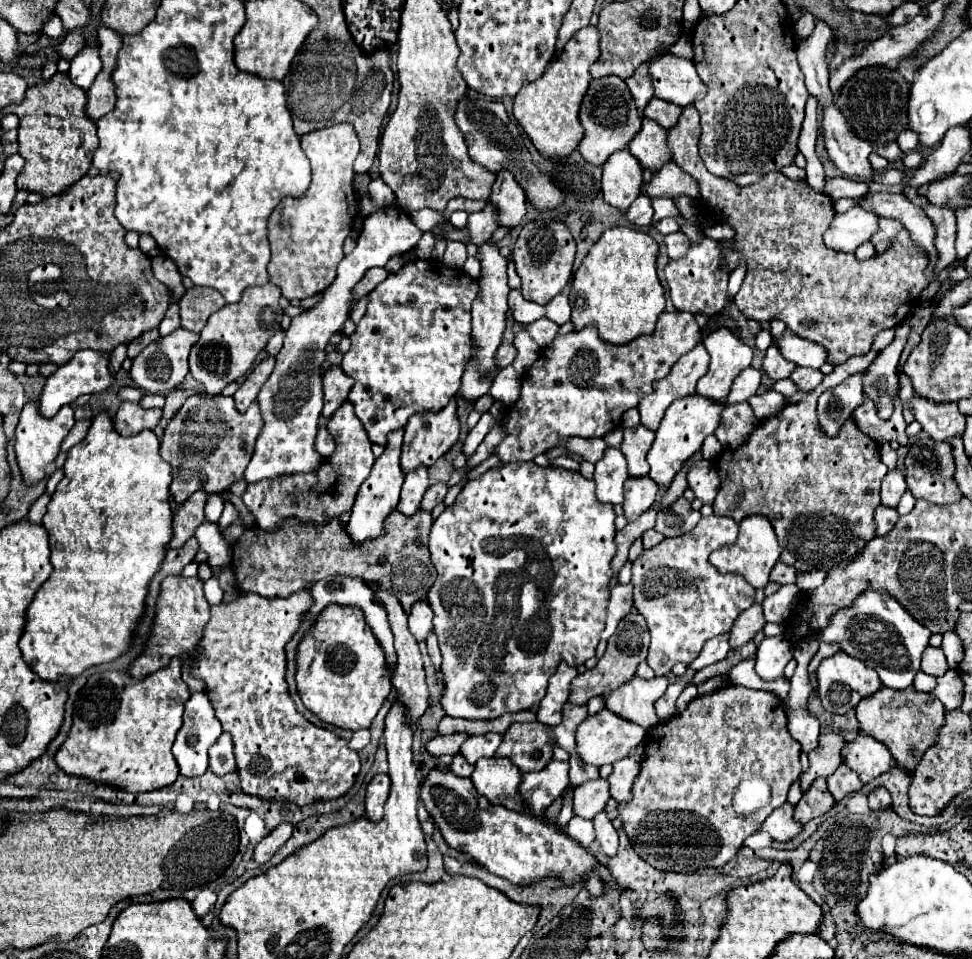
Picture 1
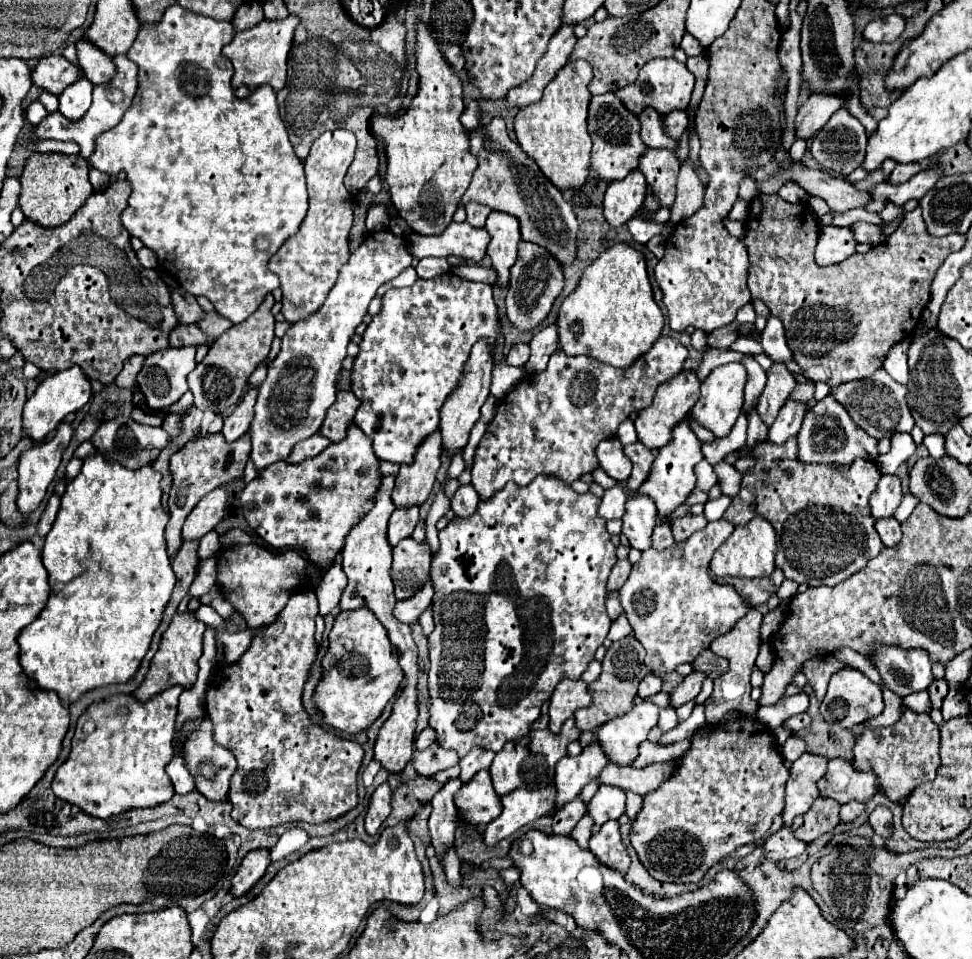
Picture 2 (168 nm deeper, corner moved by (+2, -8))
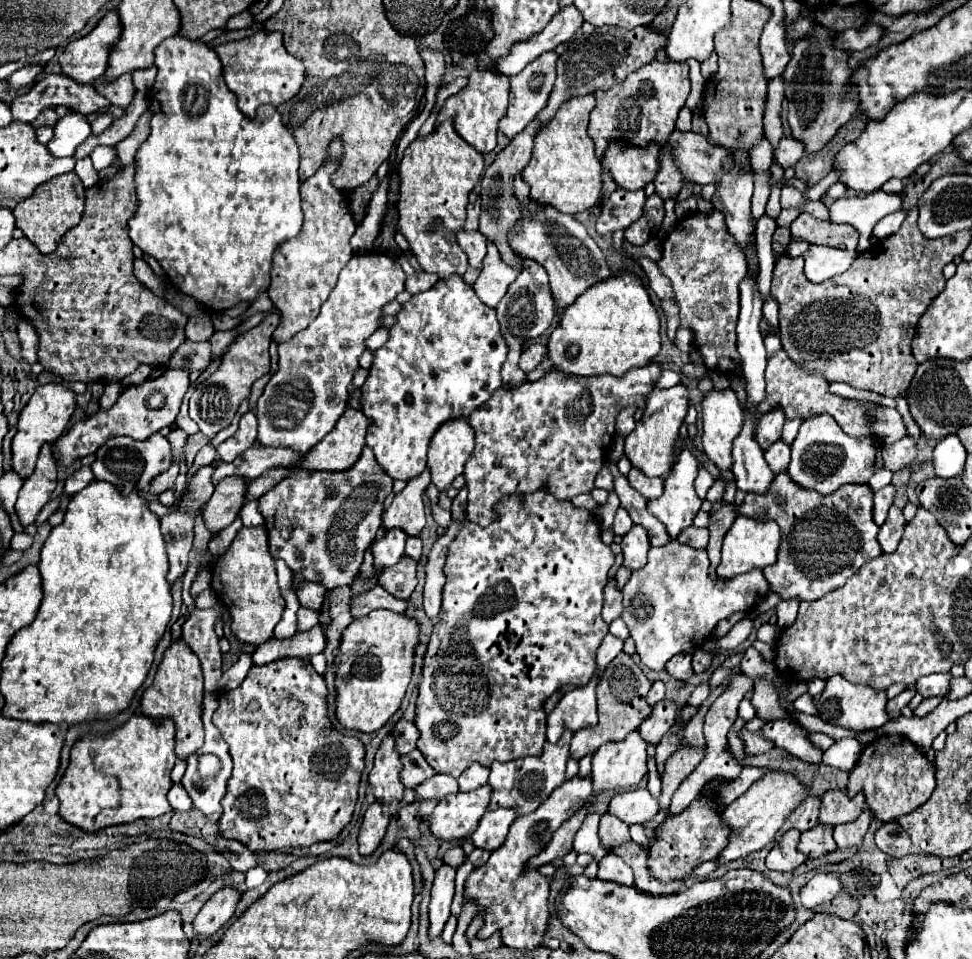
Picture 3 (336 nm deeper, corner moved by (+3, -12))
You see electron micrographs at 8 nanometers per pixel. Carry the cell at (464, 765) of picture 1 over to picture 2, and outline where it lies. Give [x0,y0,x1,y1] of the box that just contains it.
[428,779,462,863]

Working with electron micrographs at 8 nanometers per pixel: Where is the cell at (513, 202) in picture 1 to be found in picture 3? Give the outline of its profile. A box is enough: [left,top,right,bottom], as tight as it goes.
[473,241,519,307]

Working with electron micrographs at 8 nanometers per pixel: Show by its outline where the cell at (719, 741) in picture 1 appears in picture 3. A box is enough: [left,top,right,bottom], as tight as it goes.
[647,777,733,883]

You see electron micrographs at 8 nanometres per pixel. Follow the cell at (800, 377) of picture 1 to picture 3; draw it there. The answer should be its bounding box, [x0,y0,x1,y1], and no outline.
[765,439,789,473]

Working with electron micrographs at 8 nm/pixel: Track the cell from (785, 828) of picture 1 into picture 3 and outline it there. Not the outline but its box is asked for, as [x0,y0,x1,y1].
[773,829,805,871]

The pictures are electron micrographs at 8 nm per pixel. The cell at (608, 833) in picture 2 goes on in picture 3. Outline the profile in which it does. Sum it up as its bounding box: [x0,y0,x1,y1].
[597,851,633,885]

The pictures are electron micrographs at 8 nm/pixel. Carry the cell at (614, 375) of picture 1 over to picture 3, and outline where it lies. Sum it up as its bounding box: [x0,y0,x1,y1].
[465,361,663,527]

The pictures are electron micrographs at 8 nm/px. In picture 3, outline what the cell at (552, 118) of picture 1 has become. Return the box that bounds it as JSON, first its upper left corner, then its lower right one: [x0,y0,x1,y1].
[521,93,601,215]

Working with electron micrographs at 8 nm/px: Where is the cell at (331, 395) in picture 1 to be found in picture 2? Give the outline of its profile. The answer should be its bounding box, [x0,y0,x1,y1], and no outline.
[320,391,360,443]

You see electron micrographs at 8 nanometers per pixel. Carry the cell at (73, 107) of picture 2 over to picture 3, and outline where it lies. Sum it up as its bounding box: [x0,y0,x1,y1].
[47,109,91,157]

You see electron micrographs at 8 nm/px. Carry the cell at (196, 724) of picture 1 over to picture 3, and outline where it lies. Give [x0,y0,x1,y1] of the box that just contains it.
[167,783,193,811]

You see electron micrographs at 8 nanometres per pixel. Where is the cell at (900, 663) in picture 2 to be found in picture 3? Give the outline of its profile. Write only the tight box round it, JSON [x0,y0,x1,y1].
[915,673,951,697]

